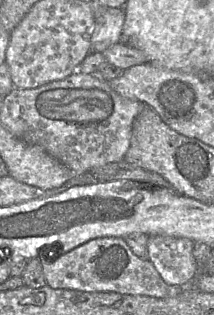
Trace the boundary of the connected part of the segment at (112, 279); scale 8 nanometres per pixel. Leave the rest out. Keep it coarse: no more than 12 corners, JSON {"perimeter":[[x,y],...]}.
{"perimeter":[[120,237],[38,258],[53,289],[171,298]]}

